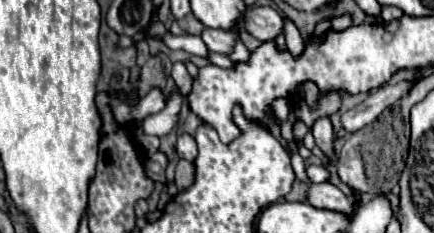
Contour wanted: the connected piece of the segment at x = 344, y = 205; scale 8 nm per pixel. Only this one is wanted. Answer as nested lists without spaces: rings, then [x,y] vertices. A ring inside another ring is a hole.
[[[311,183],[307,189],[307,201],[319,209],[345,213],[345,217],[353,217],[355,209],[351,199],[333,183]]]

